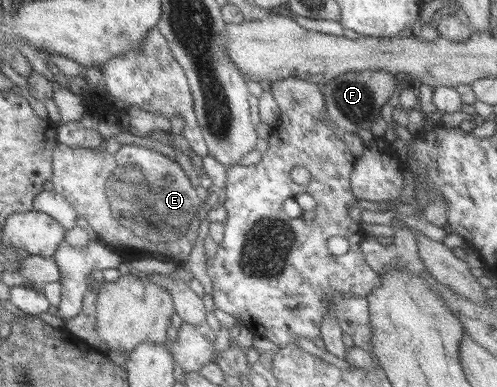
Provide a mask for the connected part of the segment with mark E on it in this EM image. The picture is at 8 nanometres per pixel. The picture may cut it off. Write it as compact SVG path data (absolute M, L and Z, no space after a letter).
M56 144L52 151L51 161L52 174L49 179L53 185L51 191L62 195L63 199L65 199L65 201L67 201L67 203L76 211L78 217L81 217L83 221L87 221L87 225L89 225L97 234L97 237L105 243L104 247L108 248L111 252L117 253L126 264L131 260L146 258L153 258L168 263L184 263L188 258L191 247L194 246L196 240L198 224L206 213L205 208L202 206L203 203L195 192L195 188L189 184L187 176L184 176L183 170L181 170L175 159L169 158L156 150L152 150L151 147L145 148L132 144L121 144L117 152L113 154L109 154L106 150L92 151L92 149L70 148L63 144Z

